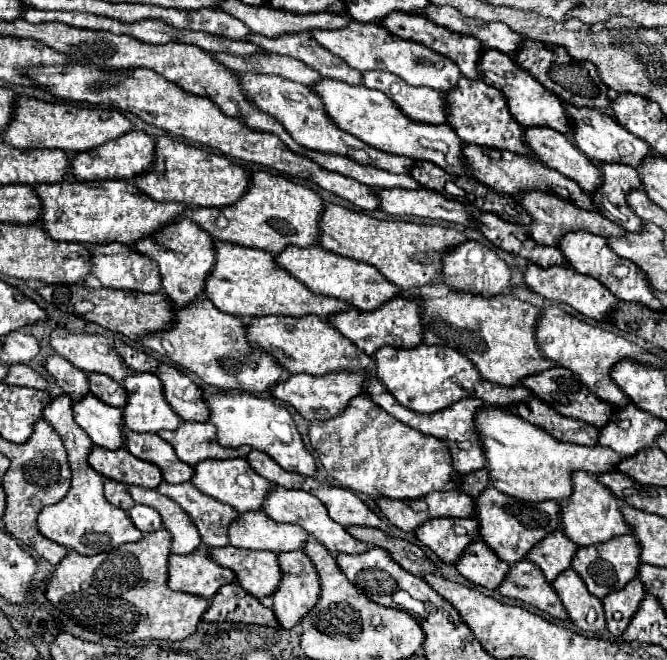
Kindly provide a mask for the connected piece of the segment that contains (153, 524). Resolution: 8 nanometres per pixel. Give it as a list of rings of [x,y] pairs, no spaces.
[[[135,505],[129,511],[129,517],[131,517],[133,525],[139,531],[143,531],[143,533],[151,533],[151,531],[161,529],[161,517],[159,517],[159,513],[155,513],[155,509],[151,509],[147,505]]]

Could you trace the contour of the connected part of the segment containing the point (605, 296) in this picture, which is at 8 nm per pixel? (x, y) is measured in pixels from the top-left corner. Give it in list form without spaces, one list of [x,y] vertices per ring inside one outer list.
[[[527,263],[525,271],[523,271],[523,281],[525,285],[537,293],[537,295],[543,295],[545,299],[551,299],[551,301],[559,301],[559,303],[567,303],[571,305],[573,309],[577,309],[579,313],[591,317],[591,319],[597,319],[597,321],[607,321],[607,313],[611,311],[611,307],[615,307],[619,301],[617,297],[611,295],[611,291],[607,291],[607,287],[603,287],[597,279],[591,279],[587,275],[581,275],[569,267],[561,267],[561,265],[553,265],[553,267],[539,267],[539,265],[533,265],[533,263]]]

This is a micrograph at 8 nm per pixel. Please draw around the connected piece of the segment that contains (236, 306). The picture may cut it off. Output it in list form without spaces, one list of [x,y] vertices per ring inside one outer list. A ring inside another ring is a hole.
[[[213,243],[215,249],[215,265],[205,281],[205,295],[215,303],[215,307],[223,313],[233,313],[241,317],[255,317],[255,315],[317,315],[317,317],[331,317],[343,309],[347,309],[345,301],[335,297],[315,295],[309,291],[301,281],[287,275],[283,269],[277,267],[275,257],[267,251],[255,251],[249,247],[239,247],[235,243]]]

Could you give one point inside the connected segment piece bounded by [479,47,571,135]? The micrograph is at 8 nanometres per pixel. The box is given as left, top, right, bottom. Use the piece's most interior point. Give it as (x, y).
(529, 102)

